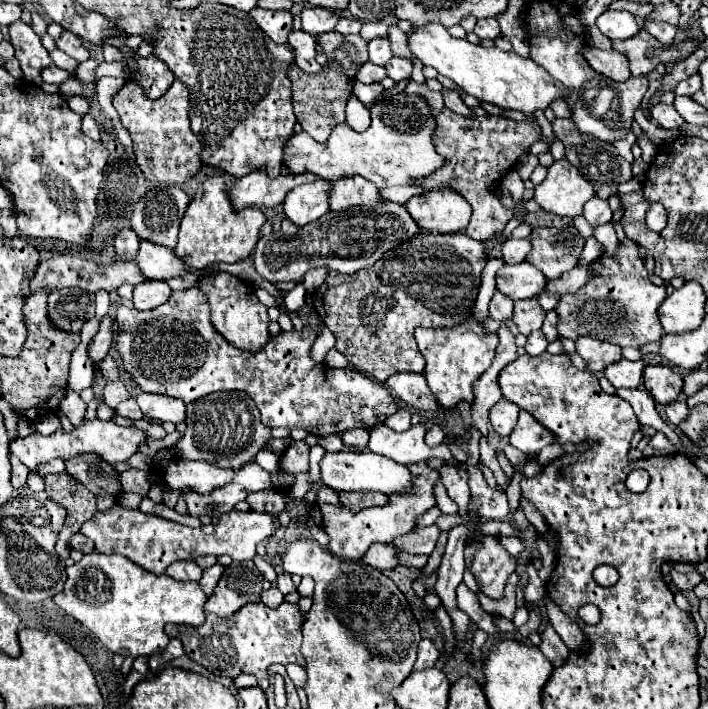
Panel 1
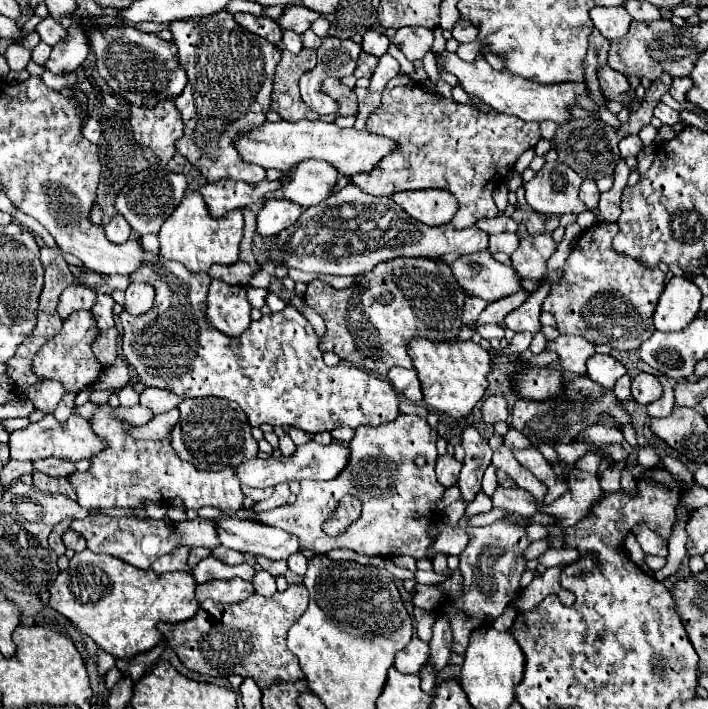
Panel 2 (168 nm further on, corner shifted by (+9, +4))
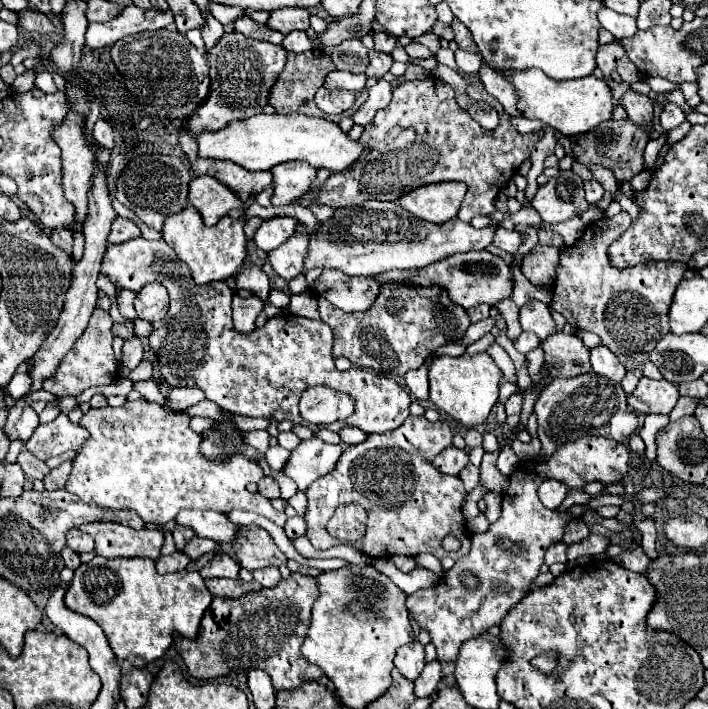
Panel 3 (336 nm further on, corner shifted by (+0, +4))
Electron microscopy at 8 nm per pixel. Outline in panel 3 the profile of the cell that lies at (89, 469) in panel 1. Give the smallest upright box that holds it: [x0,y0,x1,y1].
[18,448,50,480]

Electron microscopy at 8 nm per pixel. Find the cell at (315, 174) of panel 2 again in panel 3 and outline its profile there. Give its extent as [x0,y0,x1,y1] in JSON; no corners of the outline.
[270,160,318,206]

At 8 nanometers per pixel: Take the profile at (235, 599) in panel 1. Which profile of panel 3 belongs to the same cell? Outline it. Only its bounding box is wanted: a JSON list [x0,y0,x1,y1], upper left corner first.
[206,578,256,598]

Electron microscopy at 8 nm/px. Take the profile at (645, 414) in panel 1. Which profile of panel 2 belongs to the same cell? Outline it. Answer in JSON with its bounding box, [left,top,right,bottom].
[615,374,631,402]

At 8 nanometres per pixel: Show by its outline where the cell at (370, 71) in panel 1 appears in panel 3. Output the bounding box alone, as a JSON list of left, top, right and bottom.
[366,50,392,78]

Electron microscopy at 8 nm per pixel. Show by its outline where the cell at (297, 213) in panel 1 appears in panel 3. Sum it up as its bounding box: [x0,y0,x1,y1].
[254,216,298,252]

